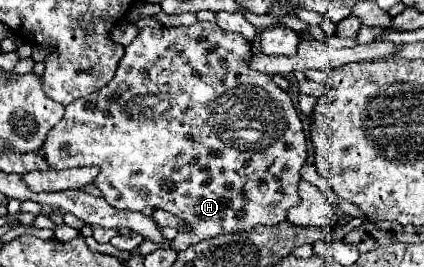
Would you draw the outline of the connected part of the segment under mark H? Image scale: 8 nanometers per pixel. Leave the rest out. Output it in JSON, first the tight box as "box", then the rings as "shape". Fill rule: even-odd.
{"box":[42,21,308,251],"shape":[[[196,21],[194,25],[188,25],[188,27],[160,27],[160,29],[144,27],[138,33],[138,37],[126,47],[126,53],[120,59],[114,79],[104,89],[90,93],[88,97],[80,97],[72,101],[66,107],[64,117],[50,129],[48,137],[44,139],[44,147],[42,147],[48,167],[62,171],[62,169],[72,169],[72,167],[82,167],[82,165],[96,165],[100,167],[100,173],[94,185],[102,191],[102,197],[108,201],[108,205],[116,209],[130,209],[130,211],[142,211],[144,207],[154,207],[154,209],[160,207],[160,209],[174,213],[188,227],[188,231],[178,232],[172,241],[172,249],[175,251],[183,251],[192,243],[200,243],[204,239],[212,239],[218,235],[246,233],[246,231],[252,231],[256,225],[276,225],[280,221],[286,221],[288,209],[300,203],[298,183],[300,183],[300,169],[308,157],[306,137],[302,131],[302,121],[294,109],[290,95],[282,91],[272,81],[270,75],[256,73],[248,65],[248,59],[252,59],[252,55],[254,55],[252,41],[248,41],[246,37],[240,37],[240,33],[228,33],[220,29],[218,23]]]}

